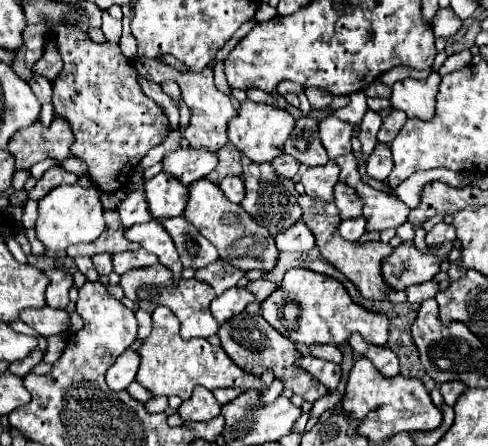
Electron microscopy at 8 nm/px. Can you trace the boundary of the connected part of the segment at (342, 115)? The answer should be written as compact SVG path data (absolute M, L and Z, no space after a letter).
M356 93L356 95L350 95L350 103L338 111L334 111L334 115L342 121L348 121L352 123L354 127L362 121L364 113L366 113L366 95L364 93Z

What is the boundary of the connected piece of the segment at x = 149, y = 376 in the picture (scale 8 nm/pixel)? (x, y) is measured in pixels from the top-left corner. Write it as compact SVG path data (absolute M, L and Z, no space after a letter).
M156 307L156 311L152 313L152 333L148 339L144 339L142 347L138 349L140 369L136 373L136 381L144 385L152 397L178 395L182 401L186 401L196 385L206 387L210 391L218 387L240 387L258 391L266 389L266 385L256 375L240 371L222 347L214 347L206 339L184 341L178 335L178 331L180 325L174 313L168 307Z

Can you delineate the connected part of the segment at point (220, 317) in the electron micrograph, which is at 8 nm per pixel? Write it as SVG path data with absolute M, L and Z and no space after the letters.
M232 287L228 291L224 291L222 295L218 295L212 303L210 303L210 309L212 309L212 317L216 317L216 321L222 325L224 321L230 321L234 315L242 313L246 309L248 303L252 303L254 297L246 291L246 289L240 289L240 287Z

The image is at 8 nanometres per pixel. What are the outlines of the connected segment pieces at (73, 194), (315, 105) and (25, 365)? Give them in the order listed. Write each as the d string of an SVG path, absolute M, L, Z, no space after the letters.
M62 185L52 189L38 203L36 233L46 249L64 251L76 243L92 243L104 231L104 209L100 203L100 191L96 187Z
M310 87L310 89L304 89L304 93L306 93L312 109L320 111L320 109L326 109L328 107L328 93L324 93L324 89Z
M36 349L36 351L30 353L30 357L26 357L24 361L16 361L16 363L12 363L12 365L8 367L8 371L10 371L12 375L24 377L24 375L28 375L28 373L42 361L42 357L44 357L44 353L42 353L40 349Z

